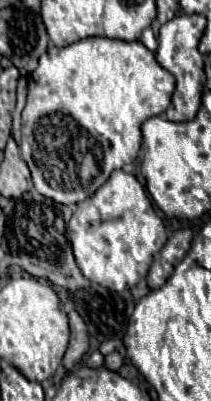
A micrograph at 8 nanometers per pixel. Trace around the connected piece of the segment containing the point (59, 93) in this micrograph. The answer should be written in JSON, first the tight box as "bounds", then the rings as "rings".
{"bounds":[20,38,174,204],"rings":[[[84,38],[64,48],[50,46],[30,76],[28,100],[22,110],[20,152],[32,172],[34,188],[60,204],[88,200],[108,180],[112,170],[136,160],[142,144],[142,124],[166,112],[172,92],[174,76],[164,70],[154,54],[140,42]]]}

